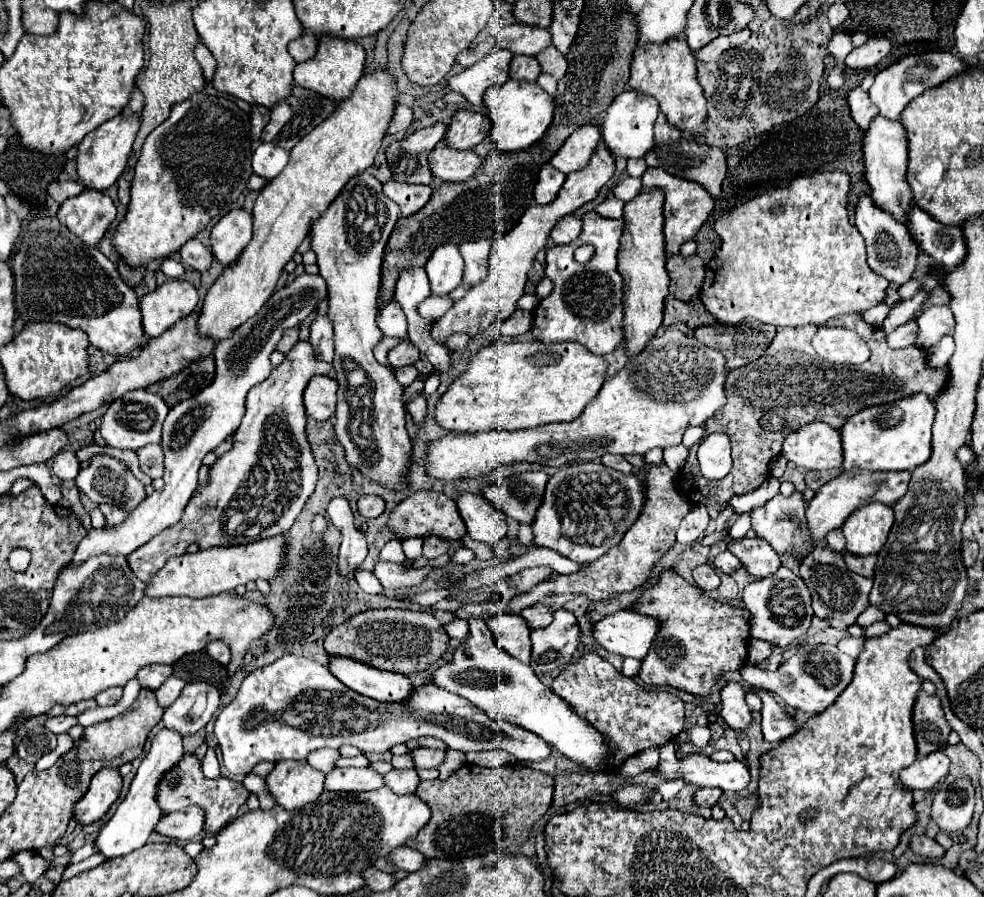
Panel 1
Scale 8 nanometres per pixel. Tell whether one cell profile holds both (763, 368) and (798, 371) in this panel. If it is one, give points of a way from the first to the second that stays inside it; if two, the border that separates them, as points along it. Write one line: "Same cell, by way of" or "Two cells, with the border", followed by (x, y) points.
Same cell, by way of (780, 377)

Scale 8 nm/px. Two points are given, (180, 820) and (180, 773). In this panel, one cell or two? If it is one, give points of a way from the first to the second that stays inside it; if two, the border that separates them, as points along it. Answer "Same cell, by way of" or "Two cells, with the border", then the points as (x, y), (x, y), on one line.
Two cells, with the border (162, 813), (169, 814), (179, 810), (187, 809), (188, 807), (199, 807), (204, 815), (203, 831)

